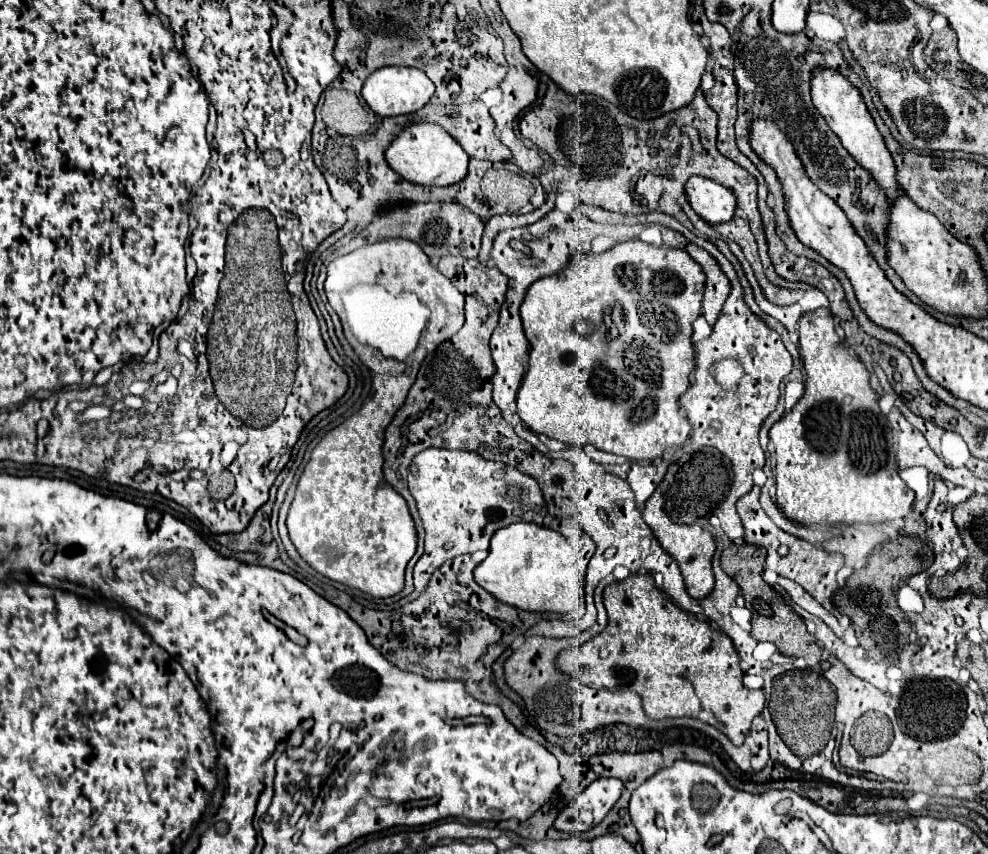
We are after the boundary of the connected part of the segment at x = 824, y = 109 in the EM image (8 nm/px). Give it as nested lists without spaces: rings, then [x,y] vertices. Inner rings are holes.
[[[815,66],[811,70],[811,98],[813,98],[813,104],[819,110],[819,114],[825,118],[829,128],[839,136],[839,140],[851,152],[851,156],[873,174],[873,178],[879,182],[879,186],[883,186],[885,196],[889,200],[893,200],[893,196],[899,196],[899,192],[903,192],[903,190],[897,186],[897,180],[895,180],[893,158],[891,158],[889,150],[885,148],[883,136],[875,128],[875,122],[859,94],[859,90],[841,72],[837,72],[833,68],[825,68],[825,66]]]

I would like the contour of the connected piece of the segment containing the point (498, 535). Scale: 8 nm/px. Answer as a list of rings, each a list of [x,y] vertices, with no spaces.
[[[517,522],[493,534],[489,556],[477,564],[473,578],[499,602],[519,610],[565,614],[575,612],[579,606],[579,614],[583,614],[585,572],[587,558],[573,550],[563,534],[533,522]]]

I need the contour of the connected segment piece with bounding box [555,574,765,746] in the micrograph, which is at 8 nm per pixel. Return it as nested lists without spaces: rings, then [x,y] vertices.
[[[633,574],[633,576],[629,576],[627,580],[609,584],[609,586],[605,588],[605,610],[607,610],[609,622],[607,622],[605,630],[603,630],[599,636],[591,638],[587,644],[581,644],[581,646],[577,646],[577,648],[569,648],[569,650],[563,650],[563,652],[557,654],[555,666],[557,666],[563,674],[575,678],[577,682],[581,682],[581,684],[585,684],[585,686],[589,686],[589,688],[597,688],[597,690],[633,690],[633,692],[637,692],[637,694],[641,696],[643,710],[645,710],[645,714],[647,714],[649,718],[653,718],[653,720],[681,718],[681,716],[697,718],[697,720],[703,720],[703,722],[715,726],[719,732],[727,734],[729,740],[731,740],[735,746],[741,746],[741,744],[743,744],[743,740],[745,740],[745,736],[747,736],[747,732],[749,732],[749,728],[751,728],[751,720],[753,720],[755,716],[759,716],[761,710],[765,708],[765,694],[763,694],[763,690],[747,690],[747,688],[743,686],[743,670],[739,668],[739,656],[737,656],[737,650],[735,650],[735,646],[733,646],[733,642],[731,642],[729,636],[725,636],[721,630],[713,630],[711,624],[701,622],[697,616],[691,616],[691,614],[683,612],[681,608],[677,608],[677,604],[675,604],[673,600],[669,600],[667,596],[661,594],[661,590],[655,586],[655,582],[653,582],[653,578],[651,578],[649,574]]]

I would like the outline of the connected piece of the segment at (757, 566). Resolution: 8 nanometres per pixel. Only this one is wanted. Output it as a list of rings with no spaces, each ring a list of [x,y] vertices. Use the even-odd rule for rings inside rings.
[[[743,544],[743,546],[729,546],[721,554],[721,568],[727,574],[735,574],[733,580],[739,584],[741,594],[745,596],[745,606],[751,610],[751,634],[759,642],[773,642],[783,656],[791,658],[805,658],[807,666],[817,666],[821,662],[821,646],[817,644],[815,636],[811,636],[805,628],[801,616],[797,616],[789,604],[785,604],[783,596],[777,594],[769,584],[763,582],[763,562],[765,562],[765,548]]]

